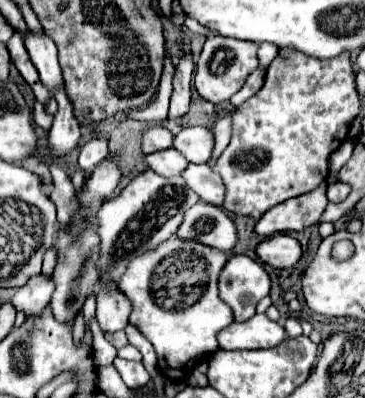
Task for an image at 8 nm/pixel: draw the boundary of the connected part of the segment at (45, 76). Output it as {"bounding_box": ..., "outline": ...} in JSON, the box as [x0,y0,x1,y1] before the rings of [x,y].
{"bounding_box":[26,34,64,96],"outline":[[[30,34],[26,40],[26,50],[30,54],[32,64],[36,66],[42,84],[50,90],[50,94],[54,96],[58,88],[64,86],[64,76],[56,58],[56,44],[54,40],[48,40],[46,36],[34,36]]]}

